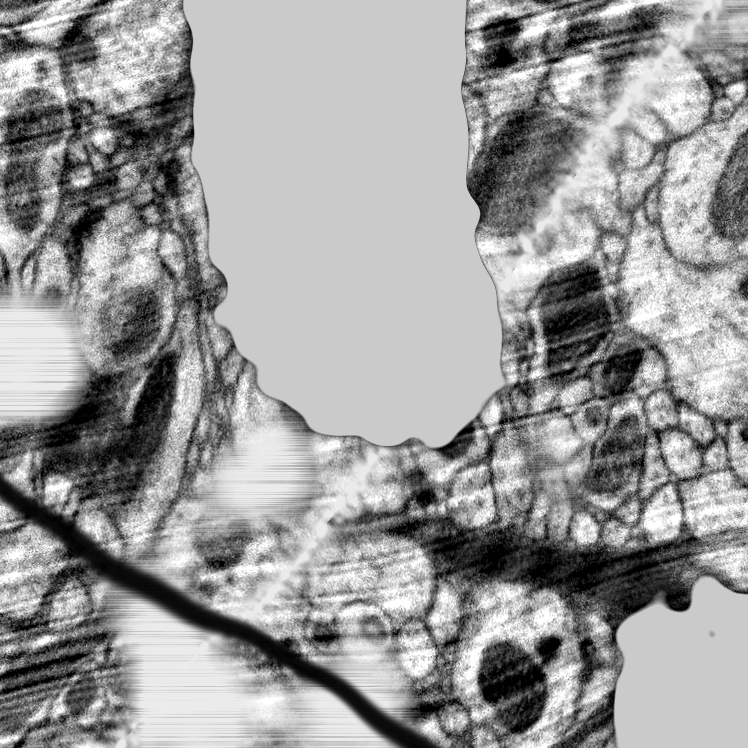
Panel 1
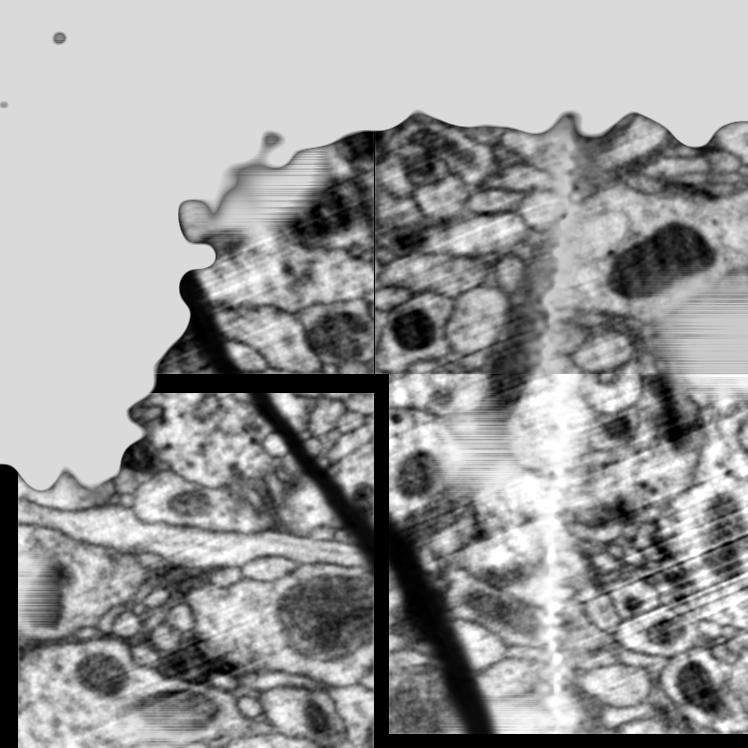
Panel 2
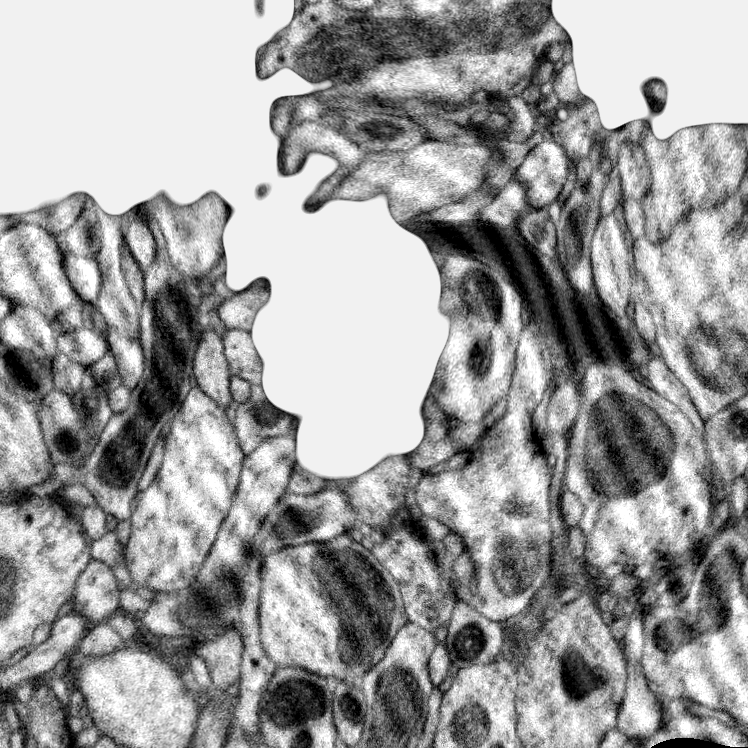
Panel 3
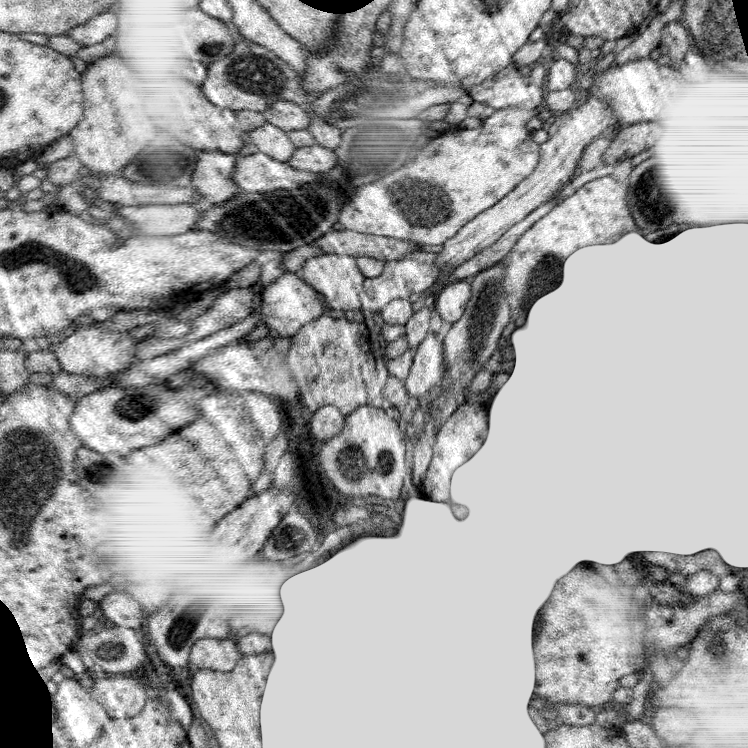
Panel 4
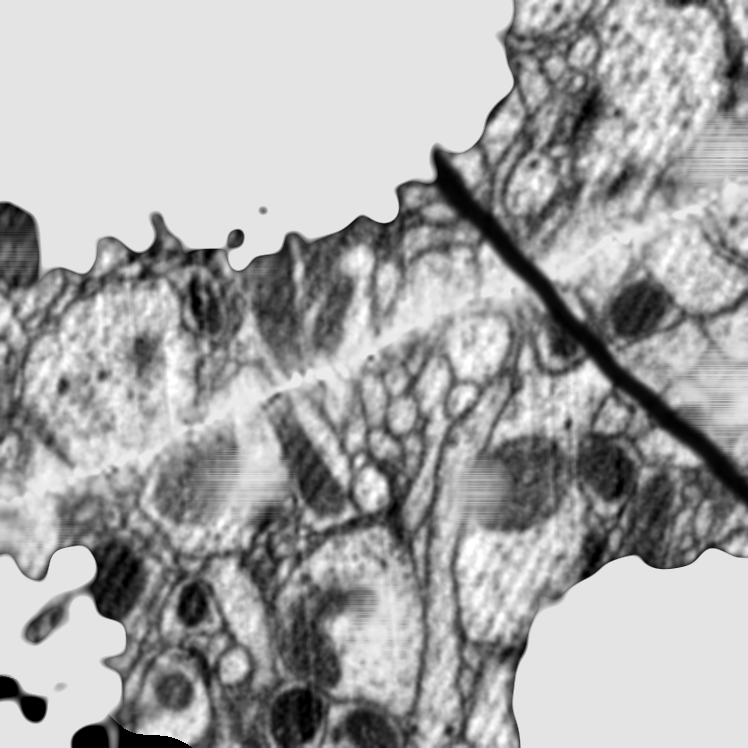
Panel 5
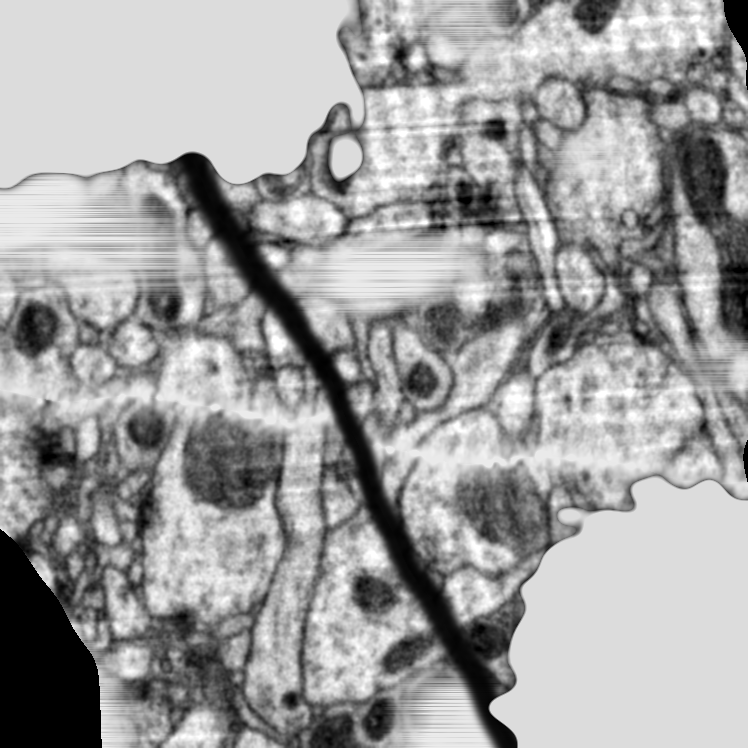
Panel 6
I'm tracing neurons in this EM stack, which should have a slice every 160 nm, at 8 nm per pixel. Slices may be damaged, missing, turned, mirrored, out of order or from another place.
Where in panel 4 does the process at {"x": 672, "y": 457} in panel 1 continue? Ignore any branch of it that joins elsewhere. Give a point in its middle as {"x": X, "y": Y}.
{"x": 271, "y": 141}

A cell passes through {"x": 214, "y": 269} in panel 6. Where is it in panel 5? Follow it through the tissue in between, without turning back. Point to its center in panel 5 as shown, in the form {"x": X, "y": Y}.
{"x": 665, "y": 73}

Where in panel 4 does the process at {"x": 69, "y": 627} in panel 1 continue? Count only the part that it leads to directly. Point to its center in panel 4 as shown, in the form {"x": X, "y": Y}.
{"x": 123, "y": 695}

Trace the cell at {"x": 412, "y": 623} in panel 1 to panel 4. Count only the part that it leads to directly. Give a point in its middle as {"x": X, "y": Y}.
{"x": 91, "y": 351}

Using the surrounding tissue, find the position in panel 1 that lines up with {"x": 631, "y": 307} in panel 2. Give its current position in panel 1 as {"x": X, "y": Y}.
{"x": 468, "y": 665}

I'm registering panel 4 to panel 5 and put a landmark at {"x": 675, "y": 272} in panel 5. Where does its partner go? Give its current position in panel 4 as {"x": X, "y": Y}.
{"x": 113, "y": 148}

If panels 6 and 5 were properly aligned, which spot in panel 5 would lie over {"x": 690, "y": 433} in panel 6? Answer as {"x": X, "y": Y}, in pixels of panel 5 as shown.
{"x": 45, "y": 365}

